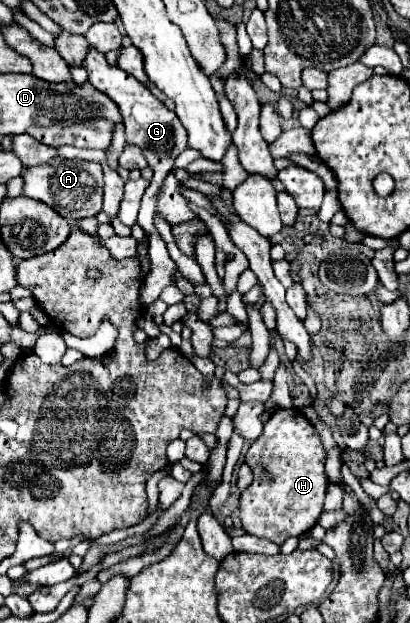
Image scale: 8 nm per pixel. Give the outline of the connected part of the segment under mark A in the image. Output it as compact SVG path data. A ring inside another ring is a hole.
M53 159L43 165L35 165L23 171L23 197L43 201L55 209L61 217L77 221L83 217L95 217L103 203L103 169L99 163L81 159Z

